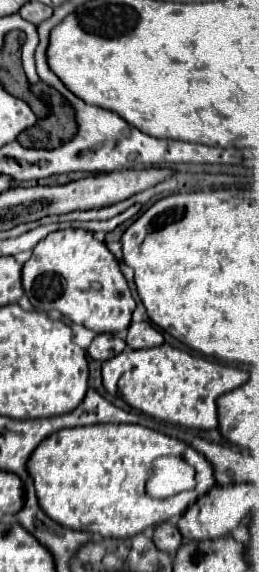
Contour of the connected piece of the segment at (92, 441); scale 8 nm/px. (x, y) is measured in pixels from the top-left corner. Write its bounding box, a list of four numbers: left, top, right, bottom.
[28,423,216,539]

